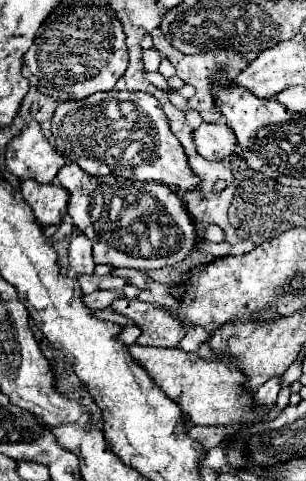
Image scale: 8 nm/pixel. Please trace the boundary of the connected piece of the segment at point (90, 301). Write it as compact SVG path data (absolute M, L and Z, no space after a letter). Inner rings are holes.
M97 291L97 293L91 293L91 295L83 295L83 303L85 303L85 307L99 311L99 309L109 307L111 301L117 299L117 297L119 297L117 291Z

